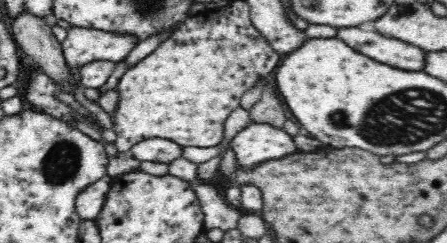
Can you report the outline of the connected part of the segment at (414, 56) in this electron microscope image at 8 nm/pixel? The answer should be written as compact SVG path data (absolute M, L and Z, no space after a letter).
M342 28L336 34L350 48L374 58L376 62L398 66L400 70L423 70L426 52L418 46L410 46L396 38L386 38L380 32L370 32L362 28Z

